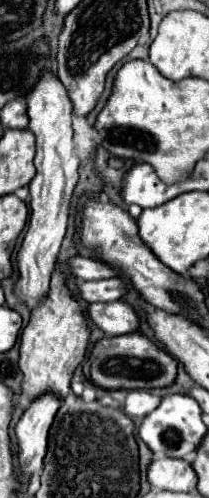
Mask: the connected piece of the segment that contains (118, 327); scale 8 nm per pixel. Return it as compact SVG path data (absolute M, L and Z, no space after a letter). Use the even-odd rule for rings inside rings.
M125 301L113 303L93 303L89 305L89 315L93 323L103 329L105 335L127 335L139 329L139 315L137 311Z

